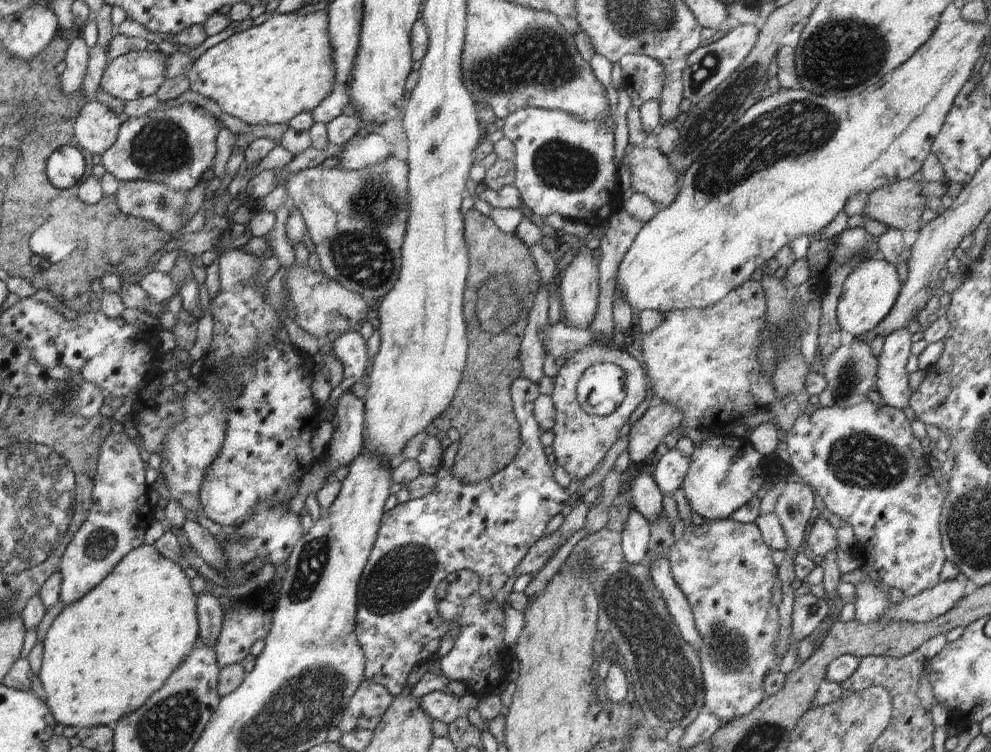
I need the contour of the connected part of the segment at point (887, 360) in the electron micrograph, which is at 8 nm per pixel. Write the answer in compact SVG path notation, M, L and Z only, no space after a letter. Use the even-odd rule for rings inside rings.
M908 324L904 328L896 330L885 338L881 353L878 356L878 374L876 374L876 390L885 405L900 409L909 405L911 390L908 386L908 374L906 363L911 354L912 334L908 332Z

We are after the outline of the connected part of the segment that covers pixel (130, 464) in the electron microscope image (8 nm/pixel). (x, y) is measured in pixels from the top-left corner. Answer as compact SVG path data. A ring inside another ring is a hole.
M112 431L100 446L88 516L80 530L70 537L72 542L62 551L58 568L62 579L59 600L64 606L92 592L124 556L145 543L146 529L154 518L148 501L150 486L145 480L145 456L139 449L140 445L124 431Z

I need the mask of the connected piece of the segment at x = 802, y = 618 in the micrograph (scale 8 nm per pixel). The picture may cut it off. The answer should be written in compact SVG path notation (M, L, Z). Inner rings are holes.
M810 593L795 598L792 612L792 630L794 638L800 642L810 636L820 622L826 619L829 605L824 598L816 597Z

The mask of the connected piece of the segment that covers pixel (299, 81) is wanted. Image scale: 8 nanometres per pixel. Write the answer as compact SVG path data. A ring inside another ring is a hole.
M327 10L309 14L274 13L258 26L248 26L239 33L209 48L193 62L188 72L190 90L216 102L224 114L230 114L252 127L289 123L296 114L309 112L328 98L336 84L334 50L328 34Z

